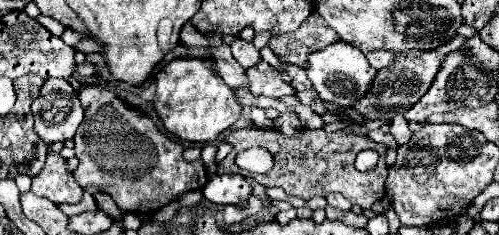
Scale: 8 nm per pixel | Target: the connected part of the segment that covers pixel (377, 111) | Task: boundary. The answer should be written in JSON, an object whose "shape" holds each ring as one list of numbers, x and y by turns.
{"shape":[[459,35,435,51,427,51,427,53,413,51,413,53,409,53,409,57,407,55,395,55,397,61,393,65,389,65,387,69,381,69,377,73,377,77,373,81,373,89,357,103,355,111,367,119,383,119,383,121,389,121,393,115,407,111,429,91,433,77,437,77,437,69,441,69,441,61,445,61,445,57,449,53,461,49,463,43,465,43,465,37]]}

